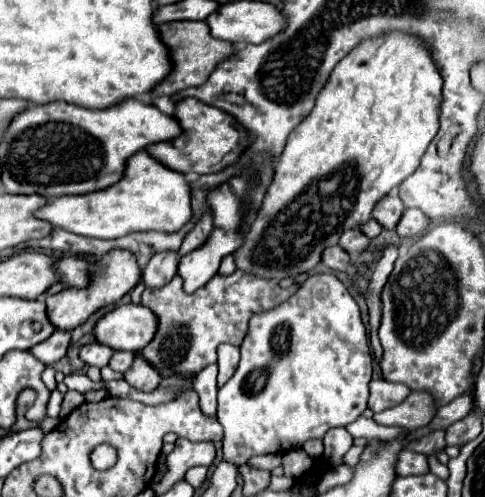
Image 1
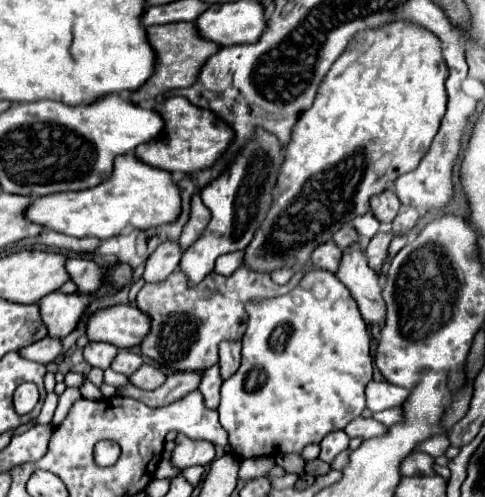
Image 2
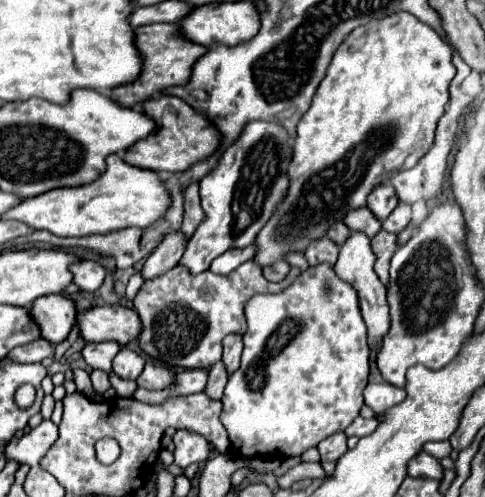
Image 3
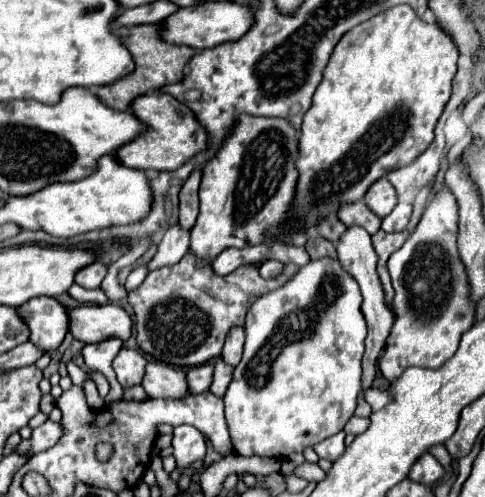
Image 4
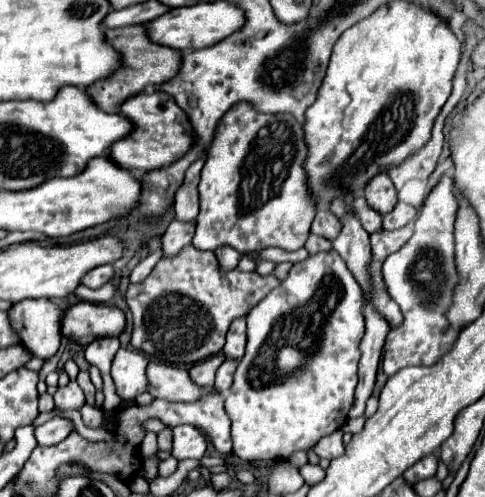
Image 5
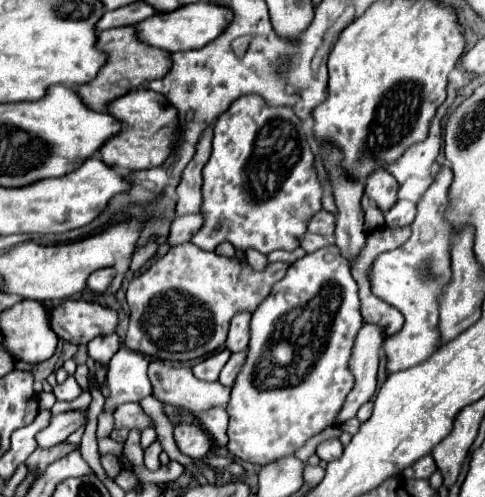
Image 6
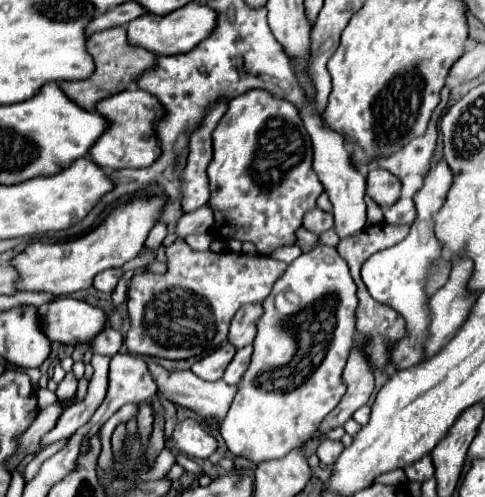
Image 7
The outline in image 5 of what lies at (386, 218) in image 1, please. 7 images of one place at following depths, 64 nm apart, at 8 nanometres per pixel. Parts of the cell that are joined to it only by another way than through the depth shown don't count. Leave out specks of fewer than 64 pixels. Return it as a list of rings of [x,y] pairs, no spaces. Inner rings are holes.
[[[380,172],[370,180],[370,184],[364,188],[366,202],[380,214],[388,214],[396,206],[396,188],[386,172]]]

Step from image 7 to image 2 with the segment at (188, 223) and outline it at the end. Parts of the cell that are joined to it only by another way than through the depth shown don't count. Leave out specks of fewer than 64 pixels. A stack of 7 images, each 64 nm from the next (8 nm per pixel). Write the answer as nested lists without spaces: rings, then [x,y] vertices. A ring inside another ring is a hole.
[[[164,242],[156,248],[156,252],[148,258],[146,268],[144,268],[144,280],[146,282],[160,282],[164,280],[170,272],[174,272],[178,268],[182,256],[182,248],[178,242]]]

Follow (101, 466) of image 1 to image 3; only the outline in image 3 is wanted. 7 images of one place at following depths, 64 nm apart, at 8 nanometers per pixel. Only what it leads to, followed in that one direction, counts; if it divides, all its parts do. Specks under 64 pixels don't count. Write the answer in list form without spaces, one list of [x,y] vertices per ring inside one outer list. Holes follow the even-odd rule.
[[[104,438],[96,444],[96,458],[102,462],[102,464],[112,464],[120,454],[120,446],[116,440],[112,438]]]

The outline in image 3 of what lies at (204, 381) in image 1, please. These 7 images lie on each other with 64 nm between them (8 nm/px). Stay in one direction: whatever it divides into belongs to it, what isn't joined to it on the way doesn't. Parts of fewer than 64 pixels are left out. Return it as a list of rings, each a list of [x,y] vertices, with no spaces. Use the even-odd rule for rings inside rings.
[[[218,362],[218,364],[214,364],[212,368],[210,368],[210,376],[208,376],[208,386],[206,386],[206,394],[208,396],[212,396],[212,398],[216,398],[216,400],[220,400],[222,398],[222,390],[224,390],[224,384],[228,382],[228,372],[226,372],[226,368],[224,368],[224,364],[222,362]]]

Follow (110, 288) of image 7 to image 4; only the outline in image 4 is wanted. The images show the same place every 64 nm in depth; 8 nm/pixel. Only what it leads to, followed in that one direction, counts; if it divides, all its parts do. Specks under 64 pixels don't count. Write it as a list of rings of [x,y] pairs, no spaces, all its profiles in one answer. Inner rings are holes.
[[[94,262],[86,268],[82,268],[78,274],[76,274],[76,284],[84,286],[84,288],[100,288],[104,276],[108,274],[108,266],[102,264],[102,262]]]

